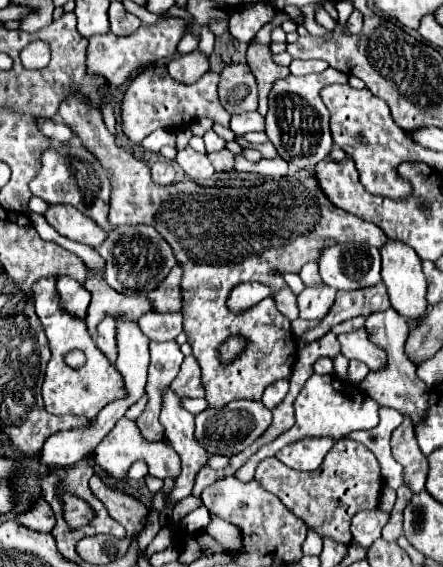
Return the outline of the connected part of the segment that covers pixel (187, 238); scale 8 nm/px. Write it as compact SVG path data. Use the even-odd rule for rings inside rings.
M70 96L70 98L66 98L66 100L60 104L58 118L62 118L62 122L80 138L82 146L84 146L86 150L90 150L90 152L98 158L98 162L102 162L102 166L106 166L106 172L110 174L110 184L114 186L114 194L110 194L110 222L154 226L154 228L162 234L162 238L164 238L166 242L170 242L170 248L174 250L174 256L178 258L178 266L182 266L182 316L184 316L184 334L188 336L188 344L190 344L192 350L194 350L194 358L196 358L196 362L198 362L200 368L202 368L202 386L204 386L204 390L206 390L206 400L208 400L208 406L210 406L210 408L220 408L220 406L224 406L224 404L228 404L228 402L232 402L232 400L240 400L240 398L260 400L260 398L262 398L262 392L264 392L264 388L266 388L268 384L272 384L272 382L278 380L278 378L290 378L292 364L296 362L296 342L294 342L294 336L292 336L290 321L276 308L274 296L268 296L268 298L260 300L258 304L254 304L252 308L248 308L248 310L242 312L242 314L234 314L234 312L230 312L230 310L226 308L226 298L228 298L228 292L230 292L236 284L240 284L240 282L260 282L260 284L268 286L268 288L272 290L272 294L274 294L274 292L286 288L284 278L270 276L270 270L274 270L274 268L280 270L280 272L294 272L294 274L298 274L304 264L308 264L308 262L318 262L318 254L322 252L322 246L332 246L334 242L358 242L358 244L370 244L370 246L380 248L380 246L388 240L386 234L382 234L382 230L380 230L378 226L374 226L372 222L366 222L366 220L362 220L362 218L356 218L354 214L348 214L348 212L336 208L330 200L326 200L326 194L322 194L322 190L318 190L318 182L314 182L314 174L310 174L310 170L296 170L296 172L290 172L290 174L284 176L284 178L278 178L278 180L276 180L276 178L270 178L270 180L262 182L260 186L248 186L248 188L246 188L246 186L230 186L230 188L200 186L200 184L196 184L194 180L182 180L182 182L168 184L168 186L156 186L156 184L152 184L152 180L150 180L150 168L148 168L142 160L136 160L128 150L116 146L116 138L106 130L104 120L102 120L102 114L98 112L98 108L90 106L82 96ZM230 336L242 336L244 342L246 342L246 346L244 346L244 350L242 350L232 362L224 364L224 362L220 362L220 358L218 358L218 348L220 348Z

